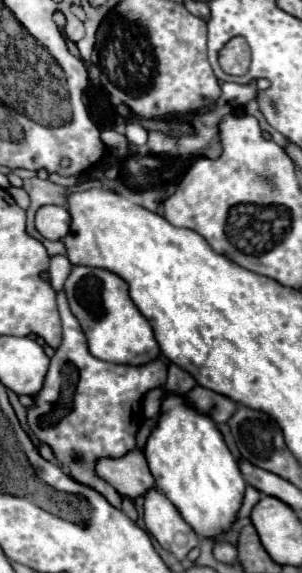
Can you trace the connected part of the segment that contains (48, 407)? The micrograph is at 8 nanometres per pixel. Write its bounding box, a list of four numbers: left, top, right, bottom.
[27,292,167,508]

